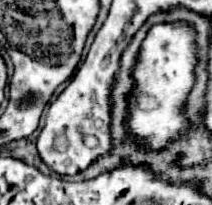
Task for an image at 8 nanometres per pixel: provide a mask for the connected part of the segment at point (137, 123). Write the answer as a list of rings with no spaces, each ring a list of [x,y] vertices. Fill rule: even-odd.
[[[156,24],[154,28],[150,28],[146,40],[142,42],[142,48],[138,54],[138,64],[134,68],[136,88],[132,94],[134,96],[154,96],[160,106],[156,110],[140,110],[138,104],[132,102],[128,126],[130,126],[130,134],[134,138],[150,142],[152,148],[154,148],[154,142],[156,142],[156,148],[166,146],[174,136],[178,136],[186,128],[182,108],[184,108],[186,94],[190,92],[190,88],[194,84],[194,76],[192,76],[192,70],[196,66],[194,48],[196,48],[194,32],[192,32],[192,28],[188,28],[184,24]]]

